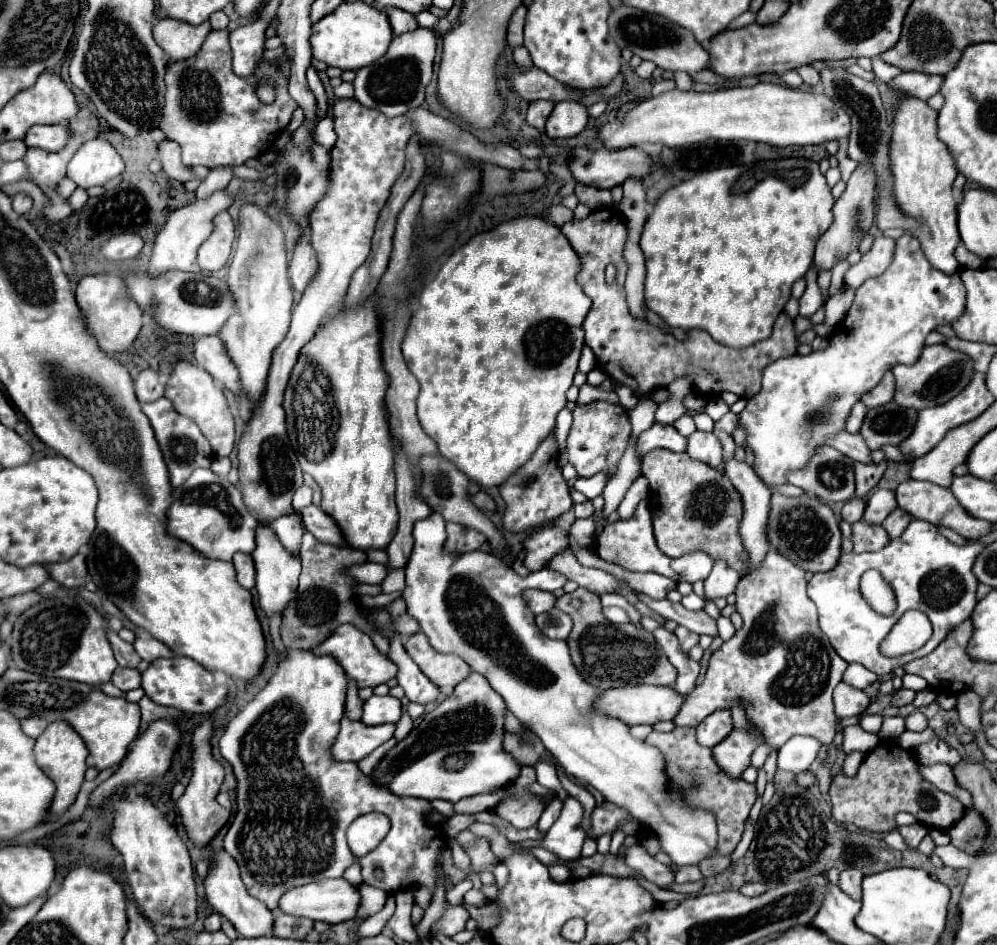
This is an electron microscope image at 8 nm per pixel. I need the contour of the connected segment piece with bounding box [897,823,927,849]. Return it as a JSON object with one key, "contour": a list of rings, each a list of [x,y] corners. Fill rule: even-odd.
{"contour":[[[917,823],[917,825],[907,825],[907,827],[899,827],[897,831],[903,835],[905,843],[907,843],[911,849],[917,849],[917,845],[921,843],[921,839],[927,835],[927,827],[923,827],[921,823]]]}

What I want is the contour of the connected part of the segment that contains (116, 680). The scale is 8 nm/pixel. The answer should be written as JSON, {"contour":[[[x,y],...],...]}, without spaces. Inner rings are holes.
{"contour":[[[117,667],[113,673],[111,683],[115,687],[119,687],[121,691],[129,691],[129,689],[137,689],[141,685],[141,673],[137,669],[123,669]]]}

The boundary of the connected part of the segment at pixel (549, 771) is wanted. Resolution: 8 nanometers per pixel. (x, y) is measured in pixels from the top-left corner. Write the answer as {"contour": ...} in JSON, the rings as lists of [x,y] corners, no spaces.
{"contour":[[[537,763],[535,765],[535,771],[537,771],[537,783],[539,785],[555,791],[561,801],[565,801],[569,797],[569,793],[561,787],[561,781],[557,777],[557,771],[555,771],[555,767],[551,763]]]}

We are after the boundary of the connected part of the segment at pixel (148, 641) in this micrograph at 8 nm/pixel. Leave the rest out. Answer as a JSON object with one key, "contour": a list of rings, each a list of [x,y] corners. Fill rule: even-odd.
{"contour":[[[149,635],[137,637],[135,643],[133,643],[133,647],[139,653],[139,657],[145,659],[145,661],[149,661],[149,663],[155,661],[155,659],[159,659],[159,657],[171,657],[173,655],[165,643],[157,641],[157,639],[149,637]]]}

